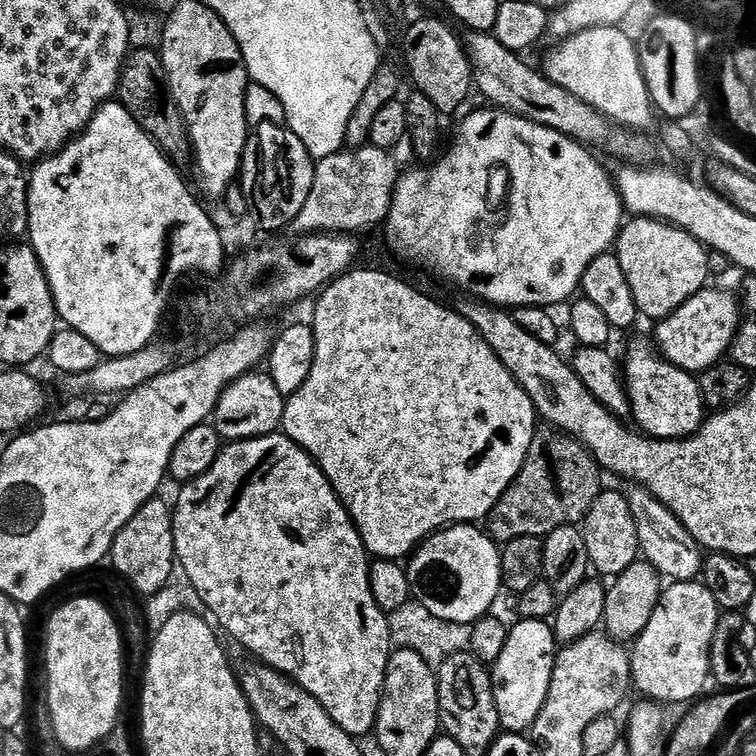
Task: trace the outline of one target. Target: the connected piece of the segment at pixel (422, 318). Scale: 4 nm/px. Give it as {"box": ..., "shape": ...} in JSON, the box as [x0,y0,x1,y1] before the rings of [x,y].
{"box":[282,268,538,562],"shape":[[[359,268],[349,270],[332,281],[315,301],[316,309],[312,312],[312,320],[310,319],[310,327],[316,339],[314,366],[310,366],[310,378],[306,378],[304,385],[294,395],[287,397],[282,432],[304,449],[324,471],[324,476],[336,491],[336,496],[356,523],[369,557],[400,562],[411,557],[433,532],[453,524],[480,522],[491,516],[494,506],[500,501],[504,491],[512,485],[526,462],[530,442],[538,430],[538,417],[534,402],[530,402],[526,390],[522,390],[510,370],[502,366],[494,350],[486,346],[486,342],[474,330],[469,320],[462,318],[451,307],[443,308],[438,301],[423,296],[418,289],[411,288],[406,281],[399,280],[388,272],[371,272],[368,268]]]}

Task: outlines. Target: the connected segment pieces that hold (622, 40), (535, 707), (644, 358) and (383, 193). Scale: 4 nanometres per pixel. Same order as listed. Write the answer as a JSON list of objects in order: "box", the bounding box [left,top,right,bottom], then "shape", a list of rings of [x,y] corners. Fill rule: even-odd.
[{"box":[542,26,654,130],"shape":[[[620,26],[587,28],[576,32],[573,36],[561,39],[557,43],[560,45],[545,58],[542,71],[550,82],[562,86],[562,90],[570,90],[570,94],[574,94],[582,102],[598,110],[612,123],[629,130],[641,130],[640,128],[648,128],[652,124],[652,112],[654,116],[652,94],[644,81],[644,75],[640,69],[640,56],[636,52],[633,37],[631,35],[628,37],[622,29],[623,27]]]},{"box":[490,620,558,734],"shape":[[[520,620],[516,624],[509,629],[502,653],[490,671],[501,729],[522,734],[532,728],[545,705],[556,665],[558,643],[553,627],[547,621]]]},{"box":[622,340,706,440],"shape":[[[632,340],[624,360],[622,356],[622,380],[632,404],[631,419],[636,420],[635,427],[641,433],[658,440],[682,440],[693,436],[706,419],[700,381],[693,373],[683,372],[664,359],[649,341],[648,344],[644,340]]]},{"box":[291,144,400,235],"shape":[[[367,144],[357,149],[345,149],[328,155],[315,163],[314,183],[306,203],[299,211],[298,218],[292,221],[291,229],[297,235],[316,235],[326,232],[333,235],[357,234],[356,232],[387,219],[393,188],[400,177],[400,169],[390,164],[387,151]]]}]

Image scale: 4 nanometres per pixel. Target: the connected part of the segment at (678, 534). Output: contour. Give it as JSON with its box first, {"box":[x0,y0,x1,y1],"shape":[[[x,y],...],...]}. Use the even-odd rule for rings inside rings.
{"box":[627,486,703,583],"shape":[[[639,486],[633,489],[627,493],[627,497],[635,529],[638,530],[641,557],[649,562],[661,577],[669,581],[680,583],[696,580],[703,573],[703,549],[682,526],[680,519],[656,496]]]}

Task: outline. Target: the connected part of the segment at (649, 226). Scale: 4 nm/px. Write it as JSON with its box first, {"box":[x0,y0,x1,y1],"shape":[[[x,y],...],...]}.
{"box":[614,218,709,322],"shape":[[[632,218],[620,229],[616,238],[614,253],[622,266],[622,273],[633,292],[633,300],[641,317],[649,316],[652,322],[665,320],[674,310],[678,310],[694,294],[704,291],[708,280],[709,249],[694,239],[689,232],[684,232],[672,224],[653,218]]]}

